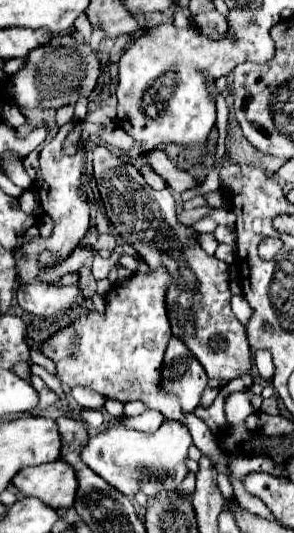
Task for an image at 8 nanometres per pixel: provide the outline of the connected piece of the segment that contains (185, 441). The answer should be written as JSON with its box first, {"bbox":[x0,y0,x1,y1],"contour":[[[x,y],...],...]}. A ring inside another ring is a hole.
{"bbox":[82,418,192,496],"contour":[[[112,418],[112,424],[104,432],[90,438],[88,446],[82,450],[82,460],[110,486],[114,486],[126,496],[132,496],[140,490],[140,484],[150,484],[164,478],[170,478],[180,484],[188,474],[186,460],[190,446],[192,438],[182,422],[164,420],[156,432],[140,432],[126,428],[120,418]]]}

